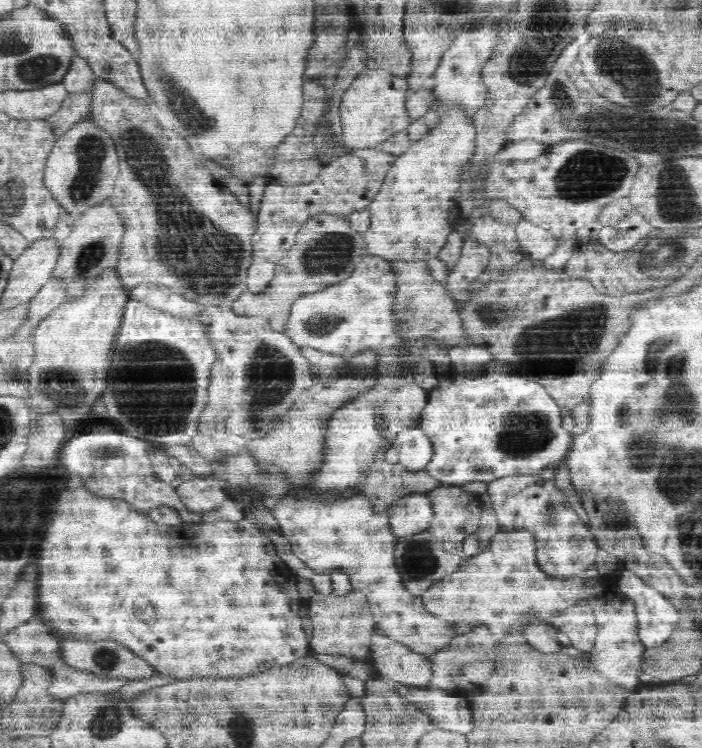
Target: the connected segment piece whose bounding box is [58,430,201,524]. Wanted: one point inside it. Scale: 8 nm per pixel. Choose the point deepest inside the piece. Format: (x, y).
(110, 464)

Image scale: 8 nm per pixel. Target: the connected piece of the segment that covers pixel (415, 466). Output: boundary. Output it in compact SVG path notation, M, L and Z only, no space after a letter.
M403 427L398 436L392 438L392 444L398 452L398 466L410 472L421 471L431 463L435 446L429 436L420 427Z

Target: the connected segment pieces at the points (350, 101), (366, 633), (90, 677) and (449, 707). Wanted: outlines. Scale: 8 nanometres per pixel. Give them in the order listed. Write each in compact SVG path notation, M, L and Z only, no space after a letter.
M367 69L360 73L342 96L339 108L340 136L344 145L350 149L378 147L399 130L407 129L412 120L407 113L407 98L411 91L406 78L388 73L386 69Z
M332 573L330 584L332 585L330 596L316 593L308 604L308 614L310 614L310 624L312 624L312 638L309 646L314 648L310 652L350 654L357 659L369 661L370 634L377 628L372 622L372 613L368 612L368 605L365 604L364 597L358 593L349 592L348 577L344 576L344 573Z
M61 662L55 672L53 683L49 686L50 694L58 698L67 699L80 692L94 692L94 690L118 691L130 684L134 678L104 678L99 674L78 670L68 663Z
M374 673L372 679L386 683L401 697L416 704L420 710L431 715L435 728L456 732L470 732L472 719L471 707L463 693L452 694L439 688L414 686L392 680L387 676Z

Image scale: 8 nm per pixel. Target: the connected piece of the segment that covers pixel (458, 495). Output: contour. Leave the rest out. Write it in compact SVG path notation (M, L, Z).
M444 486L438 487L425 494L428 498L433 513L432 521L428 522L426 531L430 533L437 541L440 541L446 552L454 554L456 550L463 551L464 541L471 534L475 534L480 530L480 518L483 512L480 497L476 494L464 492L460 486Z

